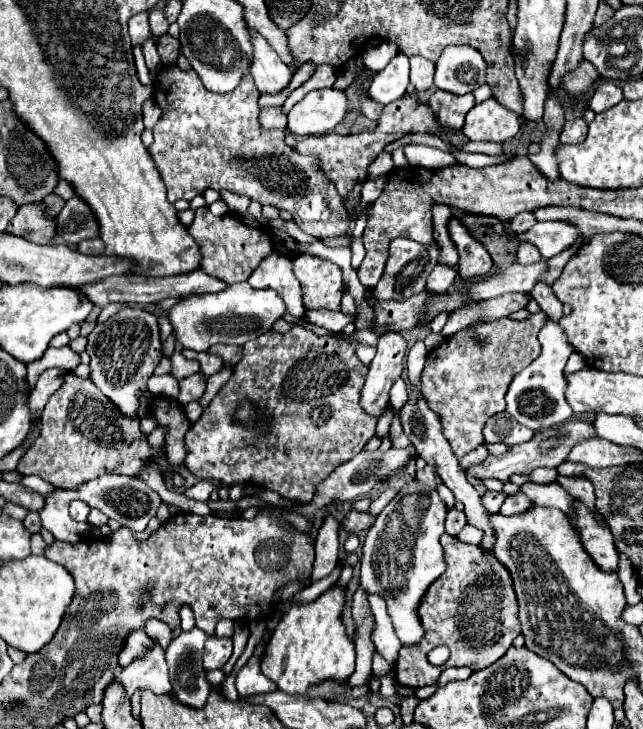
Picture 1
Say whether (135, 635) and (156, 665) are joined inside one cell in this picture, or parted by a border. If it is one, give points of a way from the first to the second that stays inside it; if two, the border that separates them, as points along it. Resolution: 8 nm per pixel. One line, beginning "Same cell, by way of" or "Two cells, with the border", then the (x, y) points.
Two cells, with the border (118, 669), (125, 668), (128, 664), (132, 663), (132, 660), (146, 653), (147, 649), (152, 645), (153, 639)

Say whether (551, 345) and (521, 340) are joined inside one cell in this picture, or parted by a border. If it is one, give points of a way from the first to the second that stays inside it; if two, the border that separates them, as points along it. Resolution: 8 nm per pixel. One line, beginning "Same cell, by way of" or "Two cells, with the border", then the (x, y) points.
Two cells, with the border (514, 379), (516, 374), (519, 374), (540, 355), (541, 346), (537, 335), (539, 335), (539, 331), (544, 327), (546, 315)

